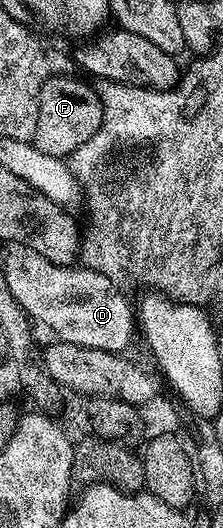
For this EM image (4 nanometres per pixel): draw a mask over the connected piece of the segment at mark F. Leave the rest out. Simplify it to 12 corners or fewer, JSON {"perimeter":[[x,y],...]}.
{"perimeter":[[84,78],[45,80],[31,142],[56,159],[95,137],[101,99]]}

